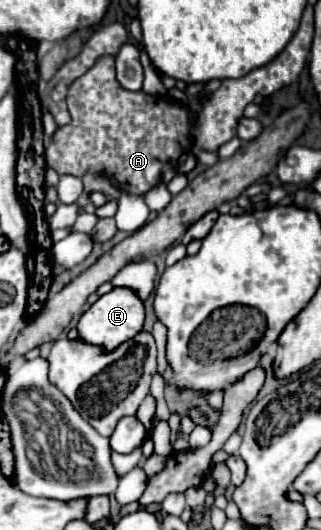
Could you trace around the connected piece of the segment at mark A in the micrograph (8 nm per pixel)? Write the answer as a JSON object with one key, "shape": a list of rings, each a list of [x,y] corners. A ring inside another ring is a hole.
{"shape":[[[105,55],[69,89],[69,111],[73,121],[59,127],[47,143],[47,165],[57,173],[81,177],[85,171],[103,173],[131,195],[145,195],[161,181],[163,165],[189,151],[193,121],[187,109],[161,95],[125,91],[115,79],[115,59]]]}

